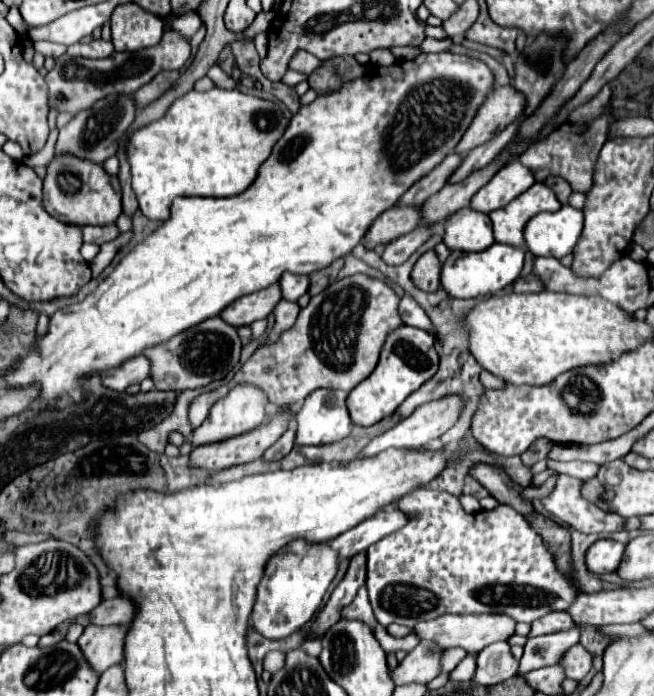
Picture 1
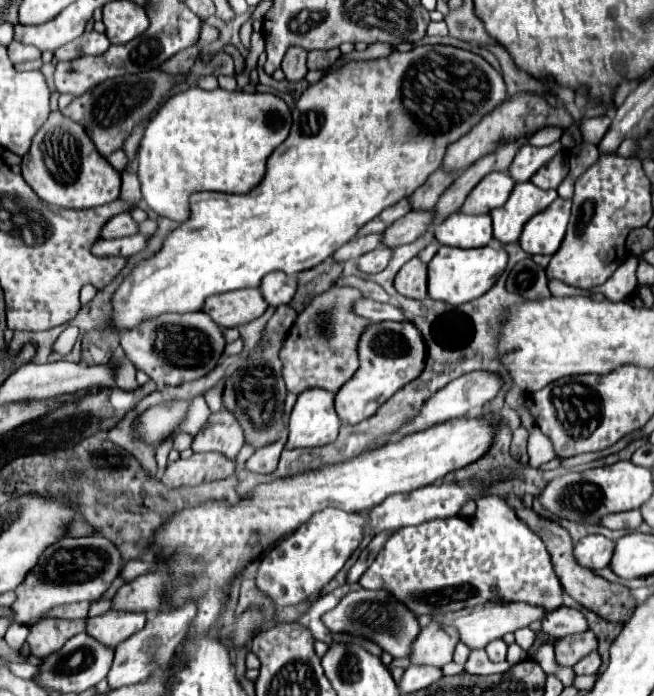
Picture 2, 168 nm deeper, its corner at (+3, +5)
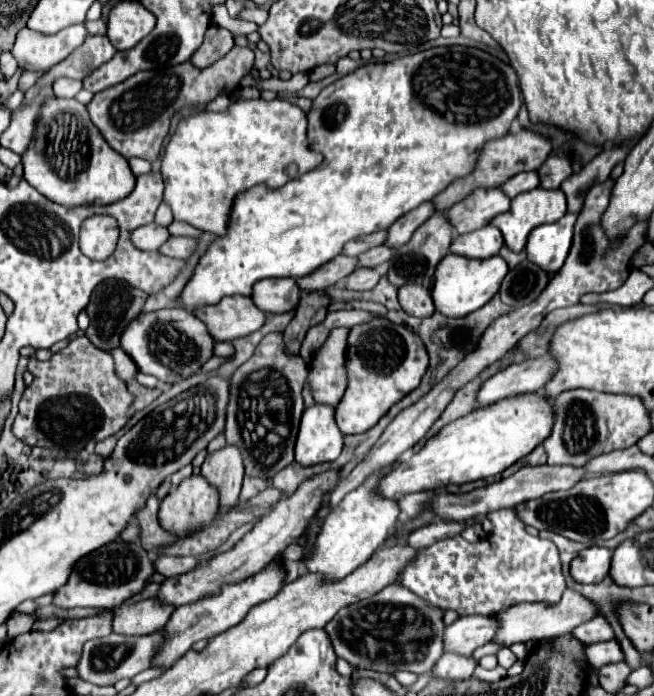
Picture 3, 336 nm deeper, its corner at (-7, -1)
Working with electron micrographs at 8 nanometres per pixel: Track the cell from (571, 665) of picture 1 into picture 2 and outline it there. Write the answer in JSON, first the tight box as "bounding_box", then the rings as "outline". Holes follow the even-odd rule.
{"bounding_box":[574,650,602,674],"outline":[[[594,650],[592,654],[588,654],[588,656],[584,656],[580,662],[576,662],[574,672],[576,672],[576,674],[596,674],[598,668],[600,668],[600,664],[602,664],[602,660],[600,660],[598,652]]]}

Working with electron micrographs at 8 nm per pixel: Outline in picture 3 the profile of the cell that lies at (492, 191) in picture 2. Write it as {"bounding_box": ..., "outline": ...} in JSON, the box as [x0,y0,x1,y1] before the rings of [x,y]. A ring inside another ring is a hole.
{"bounding_box":[446,188,510,234],"outline":[[[500,188],[490,190],[474,190],[468,198],[454,204],[446,218],[450,226],[456,230],[456,234],[466,234],[472,230],[478,230],[482,226],[488,226],[490,220],[510,208],[510,198]]]}

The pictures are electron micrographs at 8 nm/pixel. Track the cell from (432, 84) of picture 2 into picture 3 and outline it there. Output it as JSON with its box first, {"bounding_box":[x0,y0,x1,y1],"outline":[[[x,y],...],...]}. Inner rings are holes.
{"bounding_box":[180,46,522,310],"outline":[[[438,46],[438,48],[430,48],[430,50],[424,50],[424,52],[416,52],[416,54],[410,54],[410,56],[396,58],[392,62],[366,64],[366,66],[354,70],[352,74],[346,74],[344,78],[332,82],[330,86],[326,86],[318,94],[318,98],[312,104],[312,110],[308,112],[310,148],[324,154],[322,164],[318,168],[310,170],[308,174],[304,174],[302,178],[284,184],[278,190],[252,190],[250,188],[250,190],[238,194],[238,198],[234,202],[234,210],[230,214],[228,234],[224,238],[218,238],[216,242],[212,242],[208,252],[202,256],[200,264],[196,266],[196,272],[194,272],[192,280],[182,290],[180,302],[188,310],[192,310],[192,308],[198,308],[198,306],[204,306],[204,304],[216,304],[220,298],[232,296],[232,294],[250,296],[254,282],[258,282],[262,278],[282,278],[282,276],[302,278],[302,276],[308,276],[310,272],[314,272],[316,268],[320,268],[322,264],[326,264],[328,260],[338,256],[342,252],[342,246],[348,240],[354,240],[358,236],[390,228],[400,216],[404,216],[406,212],[418,208],[422,202],[432,200],[438,192],[446,190],[454,180],[458,180],[462,176],[468,176],[474,170],[474,162],[478,162],[478,156],[480,156],[484,144],[494,140],[494,138],[506,136],[506,132],[510,130],[512,120],[518,116],[520,106],[522,106],[522,94],[520,94],[520,88],[518,88],[516,72],[510,68],[510,64],[502,62],[500,58],[496,58],[496,56],[492,56],[484,50],[466,48],[466,46]]]}

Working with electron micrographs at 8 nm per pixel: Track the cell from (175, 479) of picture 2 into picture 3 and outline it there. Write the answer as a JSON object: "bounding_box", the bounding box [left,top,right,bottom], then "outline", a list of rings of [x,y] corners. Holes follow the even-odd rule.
{"bounding_box":[158,476,218,536],"outline":[[[190,476],[176,490],[170,490],[170,494],[162,500],[158,522],[172,536],[192,536],[194,532],[200,532],[202,528],[206,528],[206,524],[212,524],[216,512],[218,512],[216,488],[210,486],[202,476]]]}

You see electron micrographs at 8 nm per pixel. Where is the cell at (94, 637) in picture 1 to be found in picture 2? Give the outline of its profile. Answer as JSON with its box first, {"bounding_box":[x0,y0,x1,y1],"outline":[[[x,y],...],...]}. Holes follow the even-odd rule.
{"bounding_box":[86,610,146,648],"outline":[[[108,610],[102,616],[88,618],[86,622],[86,634],[96,638],[100,644],[114,648],[136,630],[142,630],[146,624],[146,614],[142,612],[118,612],[118,610]]]}

